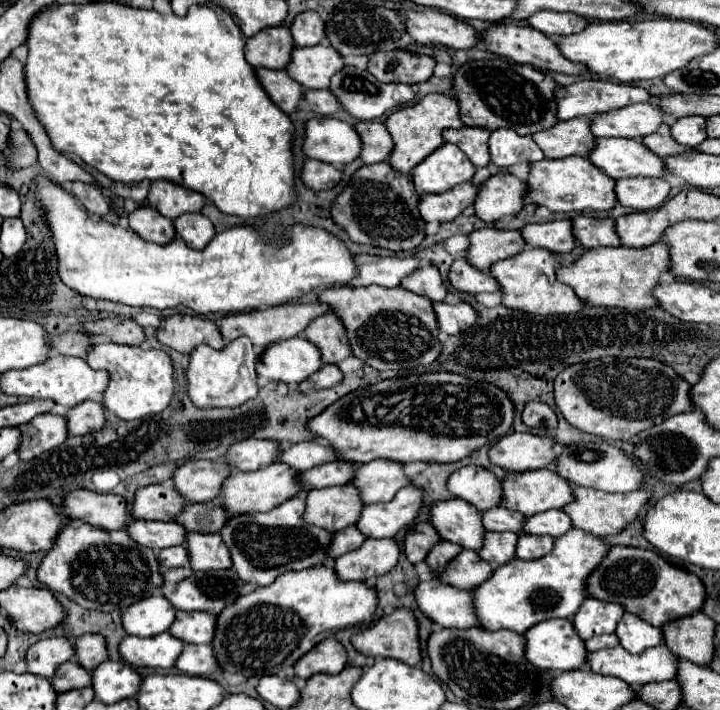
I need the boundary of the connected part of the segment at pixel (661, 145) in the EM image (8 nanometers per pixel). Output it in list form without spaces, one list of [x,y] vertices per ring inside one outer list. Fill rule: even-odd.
[[[663,123],[663,127],[659,127],[659,131],[657,131],[655,135],[647,135],[647,137],[643,139],[643,143],[645,143],[651,151],[659,153],[663,159],[665,159],[665,157],[679,155],[679,153],[685,153],[685,151],[693,151],[691,147],[677,143],[677,141],[671,137],[671,131],[669,131],[669,127],[667,127],[665,123]]]

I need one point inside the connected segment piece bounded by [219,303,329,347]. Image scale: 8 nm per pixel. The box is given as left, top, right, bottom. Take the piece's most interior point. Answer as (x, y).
(266, 326)

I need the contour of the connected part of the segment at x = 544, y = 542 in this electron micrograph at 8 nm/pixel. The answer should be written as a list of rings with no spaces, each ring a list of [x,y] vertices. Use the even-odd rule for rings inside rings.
[[[519,535],[517,557],[519,559],[539,559],[553,549],[553,539],[549,535]]]

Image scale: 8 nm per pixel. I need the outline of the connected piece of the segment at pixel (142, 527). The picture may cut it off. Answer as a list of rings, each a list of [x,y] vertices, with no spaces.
[[[133,521],[127,531],[137,543],[141,543],[143,547],[151,547],[153,551],[183,545],[187,535],[187,529],[177,521]]]

